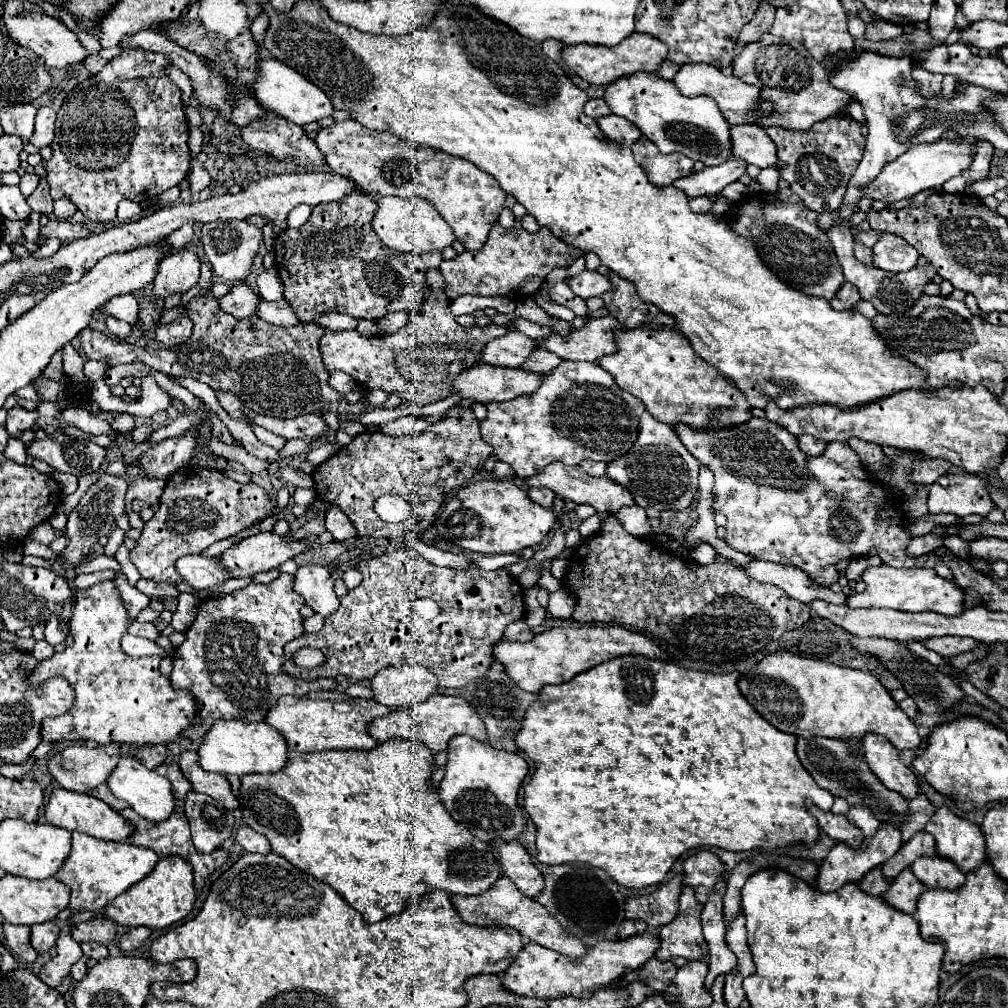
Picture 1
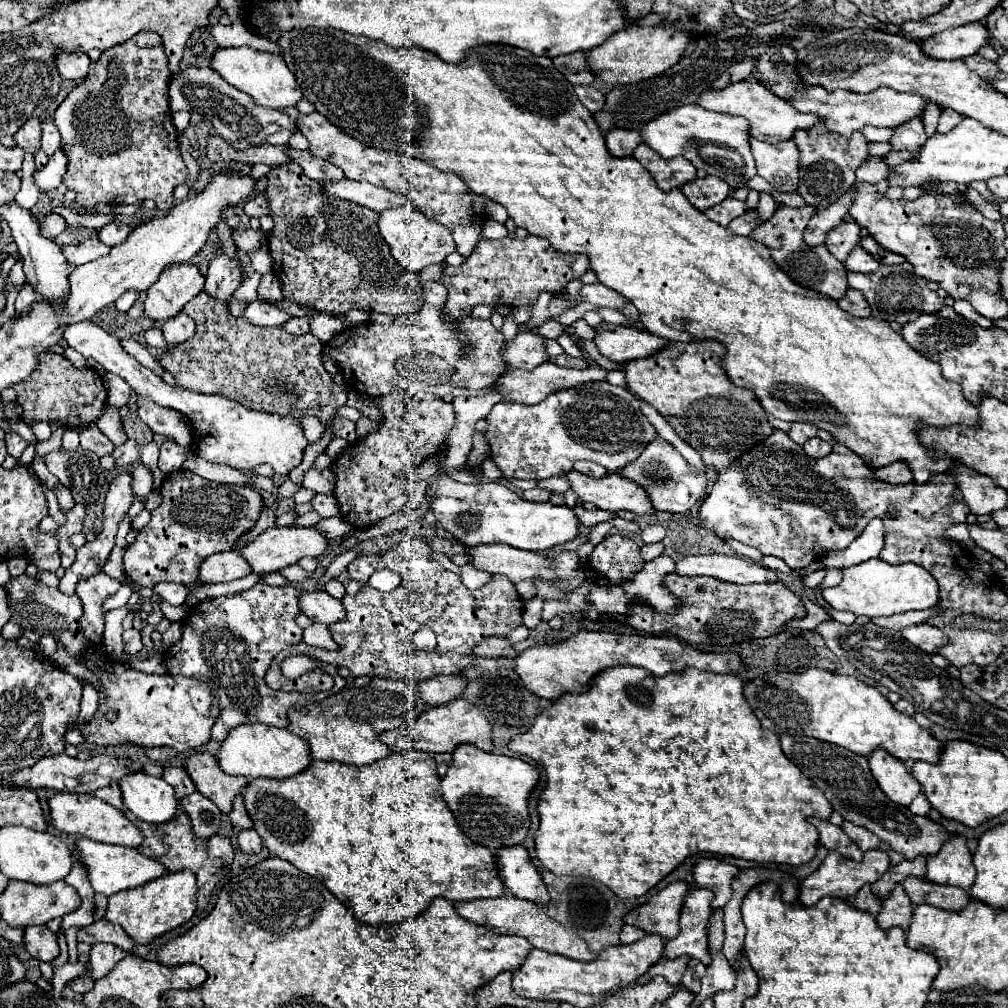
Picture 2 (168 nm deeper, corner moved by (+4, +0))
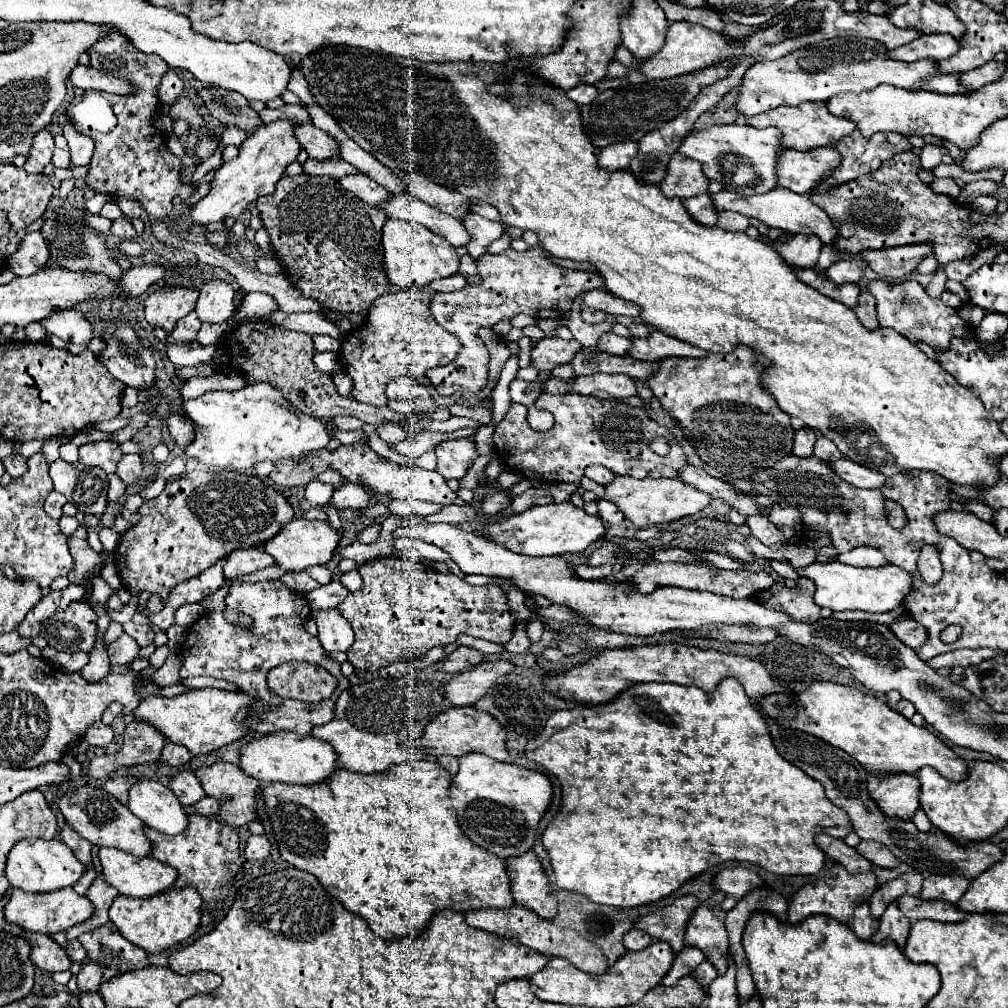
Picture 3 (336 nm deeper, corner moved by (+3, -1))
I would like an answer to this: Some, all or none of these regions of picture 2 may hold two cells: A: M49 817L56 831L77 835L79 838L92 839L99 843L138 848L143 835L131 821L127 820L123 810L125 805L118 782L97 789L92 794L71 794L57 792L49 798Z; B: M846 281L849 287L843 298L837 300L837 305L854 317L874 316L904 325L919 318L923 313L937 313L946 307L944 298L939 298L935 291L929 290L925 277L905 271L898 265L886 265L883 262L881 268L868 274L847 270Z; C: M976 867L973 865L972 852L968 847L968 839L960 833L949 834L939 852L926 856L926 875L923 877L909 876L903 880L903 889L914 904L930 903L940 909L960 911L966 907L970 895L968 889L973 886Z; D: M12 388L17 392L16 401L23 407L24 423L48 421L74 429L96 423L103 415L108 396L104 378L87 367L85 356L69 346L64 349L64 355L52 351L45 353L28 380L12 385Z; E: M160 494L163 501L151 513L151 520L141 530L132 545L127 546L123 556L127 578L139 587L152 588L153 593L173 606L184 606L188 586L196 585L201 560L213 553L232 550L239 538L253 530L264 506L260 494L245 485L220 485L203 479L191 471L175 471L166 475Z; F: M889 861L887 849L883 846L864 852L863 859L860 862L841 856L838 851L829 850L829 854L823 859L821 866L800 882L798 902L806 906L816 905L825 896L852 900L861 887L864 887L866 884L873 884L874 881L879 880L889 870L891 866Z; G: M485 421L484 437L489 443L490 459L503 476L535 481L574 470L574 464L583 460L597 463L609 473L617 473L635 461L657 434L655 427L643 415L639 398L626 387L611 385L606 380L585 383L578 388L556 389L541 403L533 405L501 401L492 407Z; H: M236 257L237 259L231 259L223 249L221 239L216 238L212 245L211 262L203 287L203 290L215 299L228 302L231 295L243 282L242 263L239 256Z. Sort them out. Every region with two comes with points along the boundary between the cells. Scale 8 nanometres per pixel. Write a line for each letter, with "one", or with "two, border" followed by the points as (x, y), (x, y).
A: two, border (92, 794), (107, 802), (122, 810)
B: two, border (849, 287), (855, 288), (867, 301), (871, 315)
C: two, border (924, 877), (933, 882), (958, 886), (967, 891)
D: two, border (64, 355), (76, 368), (87, 367)
E: two, border (187, 586), (180, 582), (162, 581), (152, 588)
F: one
G: one
H: one

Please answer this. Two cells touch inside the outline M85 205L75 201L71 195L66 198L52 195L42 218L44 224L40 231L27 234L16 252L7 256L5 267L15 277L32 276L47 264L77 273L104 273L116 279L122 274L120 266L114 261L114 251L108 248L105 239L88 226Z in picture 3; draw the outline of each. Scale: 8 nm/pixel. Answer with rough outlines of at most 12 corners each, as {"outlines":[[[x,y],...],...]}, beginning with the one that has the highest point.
{"outlines":[[[52,195],[40,233],[49,264],[122,274],[85,205]],[[39,231],[27,234],[5,267],[15,277],[32,276],[49,264]]]}

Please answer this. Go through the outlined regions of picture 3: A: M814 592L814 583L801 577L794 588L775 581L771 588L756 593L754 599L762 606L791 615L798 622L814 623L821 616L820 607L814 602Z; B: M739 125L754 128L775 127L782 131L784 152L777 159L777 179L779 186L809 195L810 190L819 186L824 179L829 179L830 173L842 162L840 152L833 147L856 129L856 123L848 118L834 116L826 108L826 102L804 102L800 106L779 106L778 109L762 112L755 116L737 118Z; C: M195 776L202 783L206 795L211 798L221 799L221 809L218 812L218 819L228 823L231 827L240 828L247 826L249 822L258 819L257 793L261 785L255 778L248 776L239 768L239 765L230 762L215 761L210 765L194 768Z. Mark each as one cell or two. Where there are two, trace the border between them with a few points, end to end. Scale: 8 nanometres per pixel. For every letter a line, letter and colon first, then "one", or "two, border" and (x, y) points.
A: one
B: two, border (832, 147), (824, 146), (807, 151), (801, 151), (792, 147), (785, 149)
C: one

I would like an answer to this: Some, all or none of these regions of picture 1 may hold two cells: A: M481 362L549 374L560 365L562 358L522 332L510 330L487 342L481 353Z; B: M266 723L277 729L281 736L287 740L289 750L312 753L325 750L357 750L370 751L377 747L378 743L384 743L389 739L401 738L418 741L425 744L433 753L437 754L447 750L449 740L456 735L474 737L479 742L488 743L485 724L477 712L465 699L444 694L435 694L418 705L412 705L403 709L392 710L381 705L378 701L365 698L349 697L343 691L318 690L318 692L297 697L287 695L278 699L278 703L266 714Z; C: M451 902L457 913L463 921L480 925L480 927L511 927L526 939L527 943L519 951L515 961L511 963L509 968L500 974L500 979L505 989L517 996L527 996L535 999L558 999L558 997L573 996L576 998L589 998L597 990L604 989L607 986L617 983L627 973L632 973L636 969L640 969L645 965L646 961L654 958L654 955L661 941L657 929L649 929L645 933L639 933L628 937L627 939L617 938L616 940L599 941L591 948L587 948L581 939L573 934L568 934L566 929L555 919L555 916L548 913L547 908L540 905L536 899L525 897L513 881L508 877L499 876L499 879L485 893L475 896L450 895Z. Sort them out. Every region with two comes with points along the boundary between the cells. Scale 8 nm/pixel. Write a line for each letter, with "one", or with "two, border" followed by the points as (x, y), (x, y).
A: two, border (540, 344), (524, 361), (522, 367)
B: two, border (392, 711), (384, 716), (379, 716), (368, 725), (367, 731), (378, 742)
C: two, border (527, 942), (536, 942), (572, 957), (582, 955), (588, 948)

